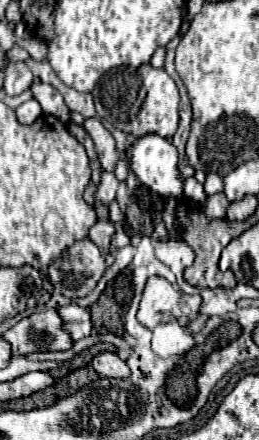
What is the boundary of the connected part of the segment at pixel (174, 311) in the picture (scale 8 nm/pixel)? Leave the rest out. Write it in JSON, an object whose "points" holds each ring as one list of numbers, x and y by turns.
{"points":[[149,277,143,299,137,311,137,319,153,329,161,323,169,321,179,321,181,325,189,325,193,317,199,317,199,307,201,307,201,295,185,295,177,287,173,287,167,279,163,277]]}

